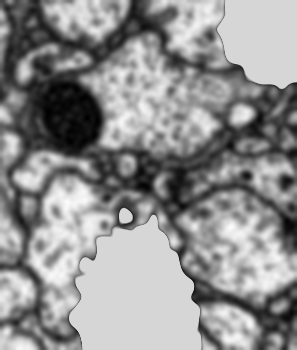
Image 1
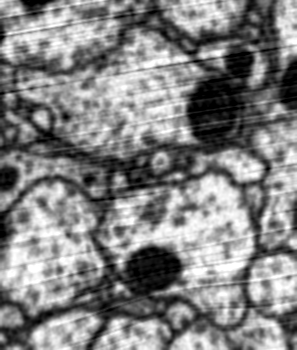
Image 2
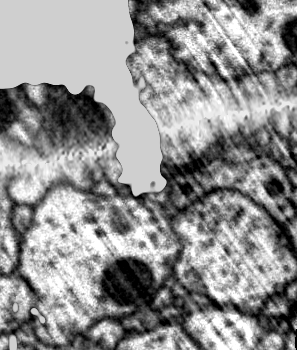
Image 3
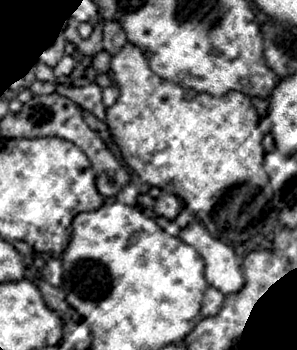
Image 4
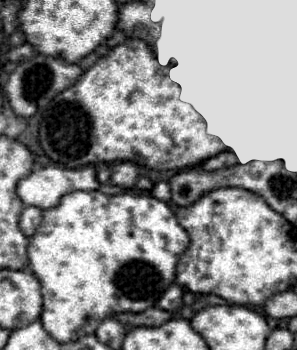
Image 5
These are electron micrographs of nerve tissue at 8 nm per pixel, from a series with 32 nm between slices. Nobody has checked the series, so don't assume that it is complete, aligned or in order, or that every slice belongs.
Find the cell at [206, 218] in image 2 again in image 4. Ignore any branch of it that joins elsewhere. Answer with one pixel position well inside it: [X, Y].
[138, 289]

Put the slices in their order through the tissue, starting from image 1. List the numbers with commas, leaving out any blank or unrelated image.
1, 3, 2, 4, 5

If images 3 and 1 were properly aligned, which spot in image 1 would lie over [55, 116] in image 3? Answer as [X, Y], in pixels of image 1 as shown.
[38, 100]

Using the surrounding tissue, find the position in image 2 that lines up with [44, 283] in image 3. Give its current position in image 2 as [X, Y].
[234, 264]

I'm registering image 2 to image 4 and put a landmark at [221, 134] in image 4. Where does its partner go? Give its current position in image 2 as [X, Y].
[151, 70]

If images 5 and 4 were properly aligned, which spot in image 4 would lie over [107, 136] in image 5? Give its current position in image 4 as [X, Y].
[206, 189]

